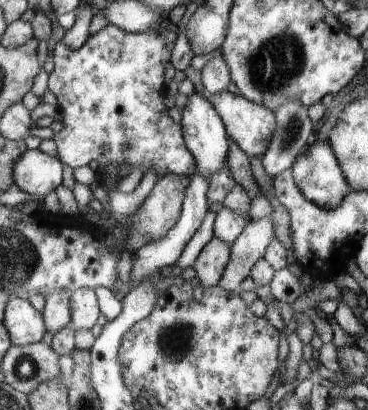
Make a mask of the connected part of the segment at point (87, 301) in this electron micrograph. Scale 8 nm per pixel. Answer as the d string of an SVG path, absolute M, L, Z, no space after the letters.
M81 288L70 295L71 319L69 326L75 331L91 329L100 317L100 305L92 289Z

